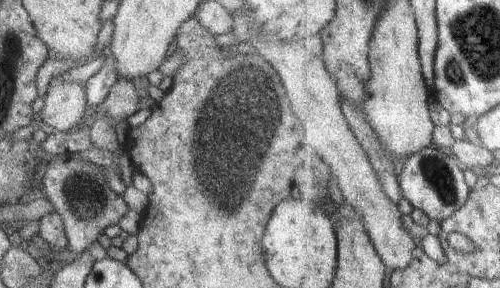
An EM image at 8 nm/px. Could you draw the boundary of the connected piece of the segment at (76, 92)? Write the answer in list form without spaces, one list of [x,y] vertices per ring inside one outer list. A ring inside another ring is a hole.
[[[62,74],[51,80],[51,87],[45,97],[45,105],[40,111],[41,121],[54,130],[54,133],[68,132],[78,126],[84,113],[88,111],[85,86],[82,82],[68,83],[62,79]]]

